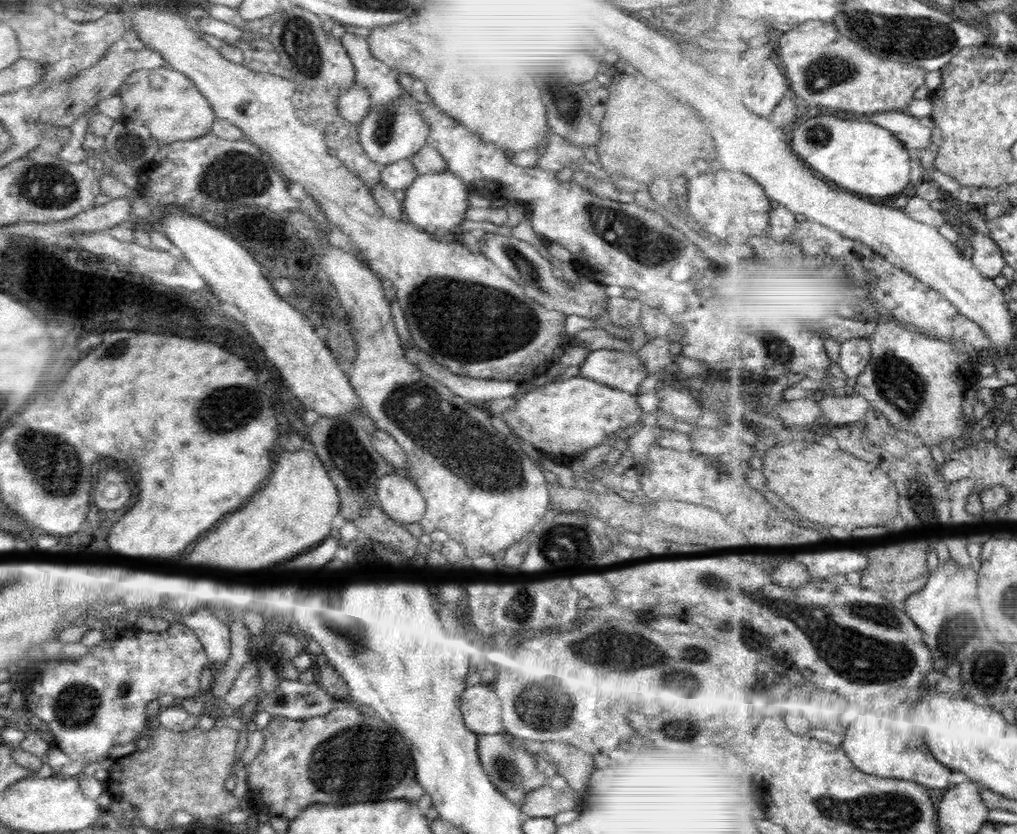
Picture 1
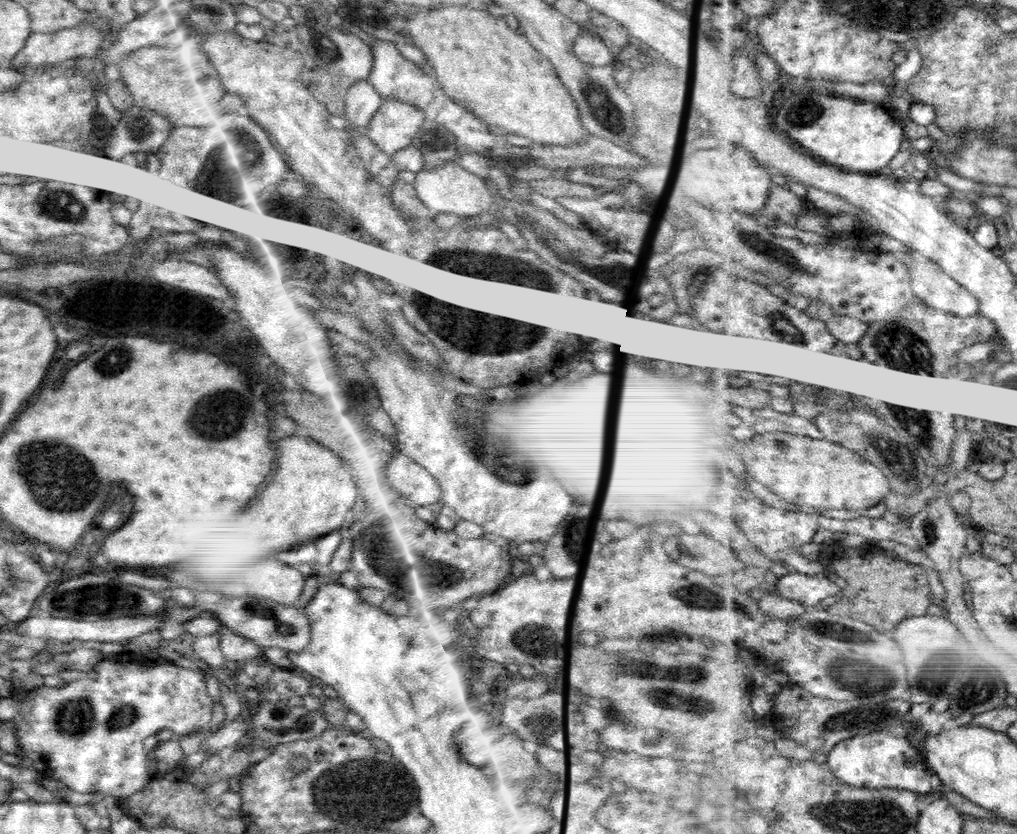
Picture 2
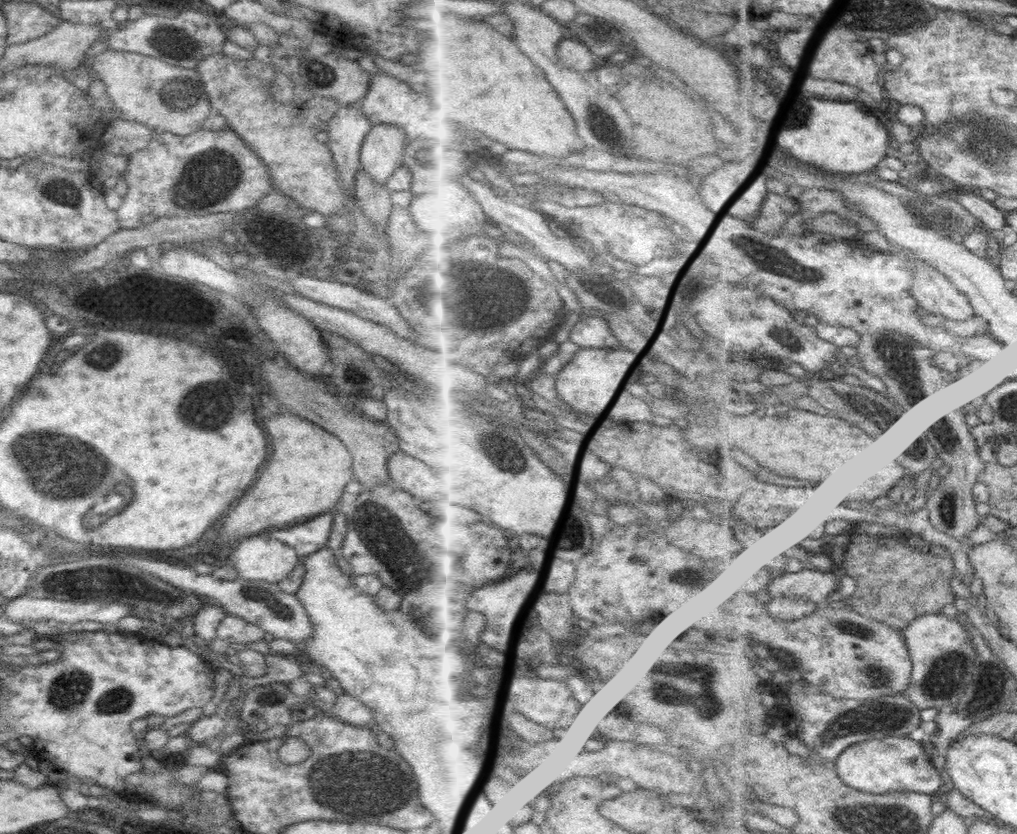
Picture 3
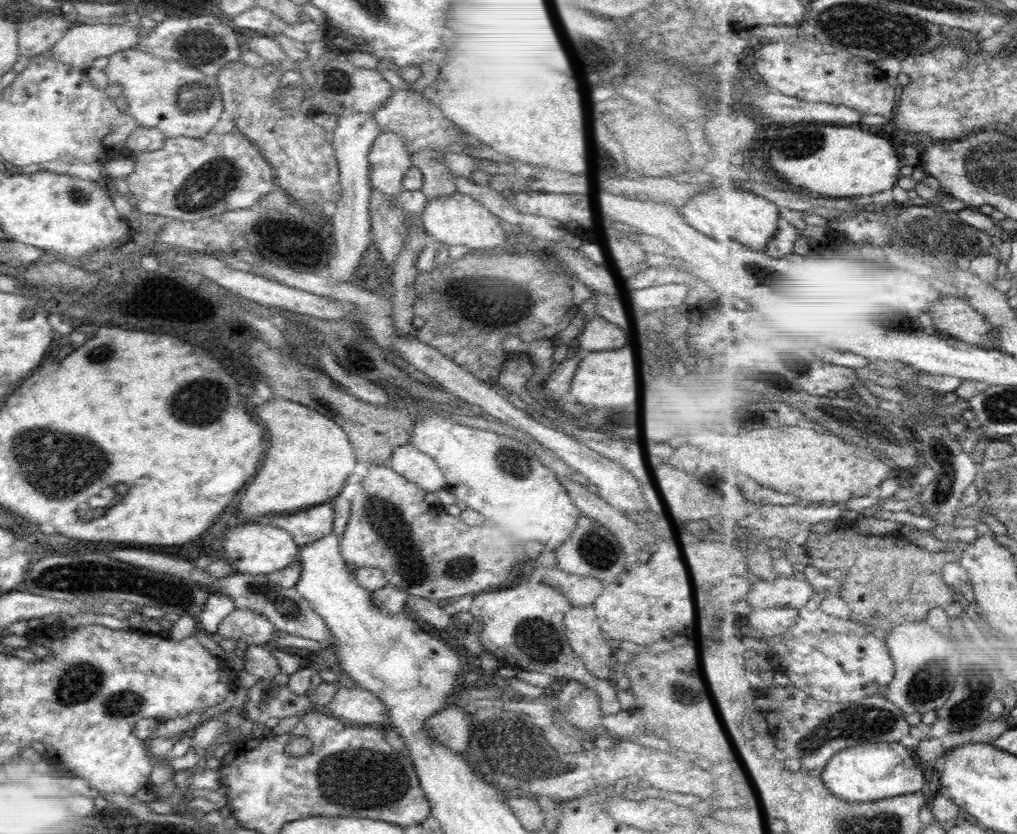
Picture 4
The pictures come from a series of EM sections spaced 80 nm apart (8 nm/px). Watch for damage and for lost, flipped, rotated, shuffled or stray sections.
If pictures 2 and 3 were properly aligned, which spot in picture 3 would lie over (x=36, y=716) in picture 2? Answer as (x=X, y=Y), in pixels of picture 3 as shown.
(x=28, y=697)

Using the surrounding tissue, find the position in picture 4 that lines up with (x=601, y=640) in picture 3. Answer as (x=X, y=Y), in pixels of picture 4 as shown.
(x=631, y=655)

